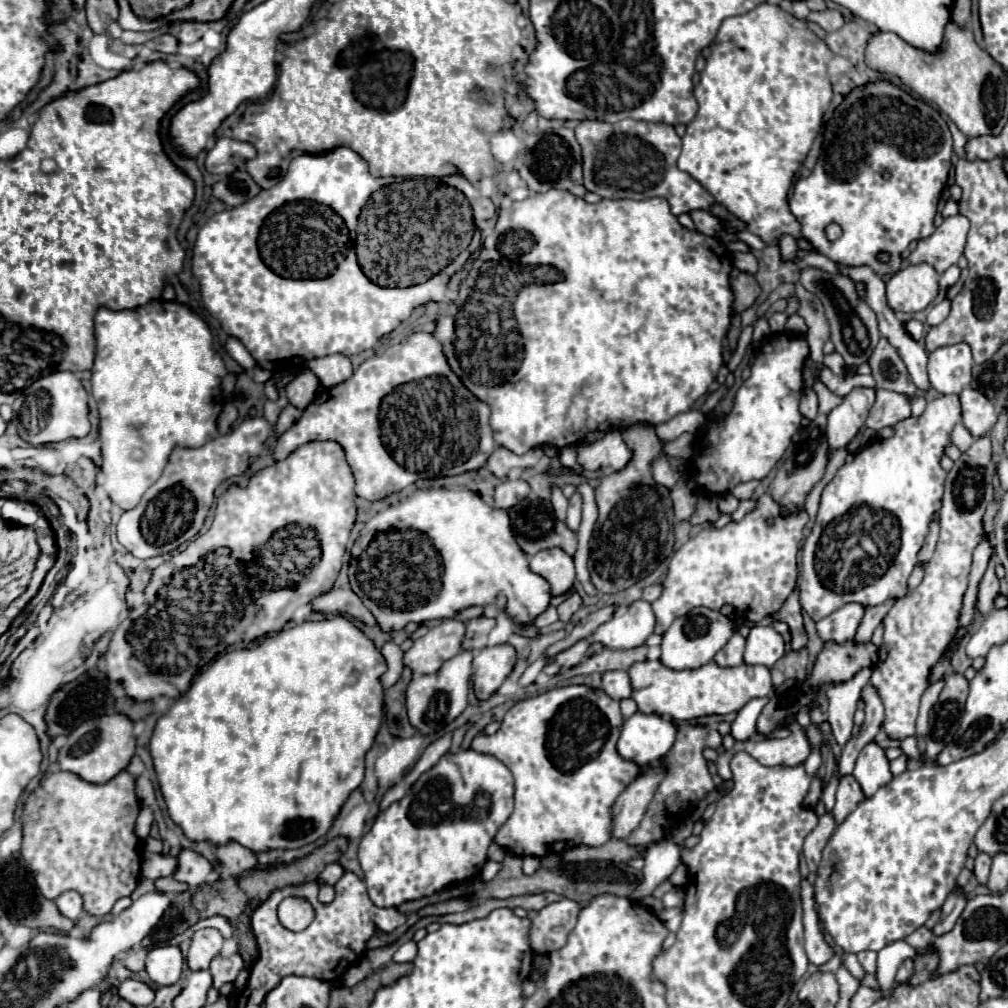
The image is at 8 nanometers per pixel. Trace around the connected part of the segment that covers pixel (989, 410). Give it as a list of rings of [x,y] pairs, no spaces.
[[[965,387],[965,391],[961,391],[961,407],[963,423],[973,437],[987,435],[993,429],[997,421],[997,409],[985,395],[981,395],[981,391]]]

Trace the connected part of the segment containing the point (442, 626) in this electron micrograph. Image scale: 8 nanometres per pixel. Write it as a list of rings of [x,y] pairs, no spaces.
[[[445,619],[437,627],[431,627],[427,635],[413,641],[413,647],[405,653],[405,665],[413,673],[437,673],[441,663],[461,651],[465,639],[465,623],[459,619]]]

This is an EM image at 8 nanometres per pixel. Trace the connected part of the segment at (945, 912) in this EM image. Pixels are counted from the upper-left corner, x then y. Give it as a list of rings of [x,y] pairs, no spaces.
[[[955,887],[955,891],[945,899],[945,903],[941,907],[941,919],[933,927],[935,935],[943,935],[943,933],[953,929],[953,925],[959,919],[961,911],[965,909],[965,903],[967,903],[967,899],[961,895],[961,887]]]

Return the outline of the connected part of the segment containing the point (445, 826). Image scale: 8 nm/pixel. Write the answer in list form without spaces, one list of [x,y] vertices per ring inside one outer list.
[[[473,749],[443,755],[433,769],[417,779],[417,789],[413,783],[401,801],[377,815],[371,831],[359,843],[359,863],[371,901],[377,907],[399,907],[405,901],[429,897],[455,883],[475,879],[487,861],[487,847],[497,829],[513,813],[513,789],[511,771],[491,755]]]

